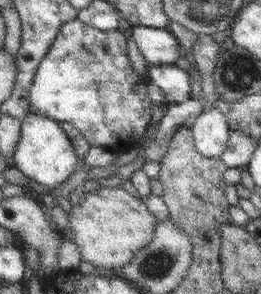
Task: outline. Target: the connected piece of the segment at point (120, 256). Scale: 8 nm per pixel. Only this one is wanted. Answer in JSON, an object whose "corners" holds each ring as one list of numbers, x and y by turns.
{"corners":[[100,186,99,189,89,191,84,198,72,207,69,215,69,225,73,235,72,242,76,243,81,253,81,259,85,258,87,263,103,266,103,270,122,270,128,266,135,258,135,254,139,253,145,246,150,245,157,234,157,225,160,220,147,210,144,198,135,198,133,194,129,194,127,190,121,188,107,188]]}

